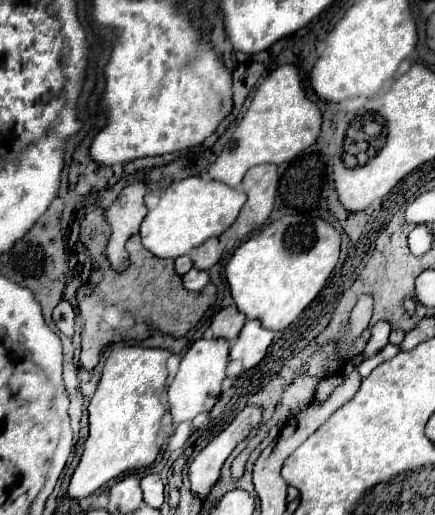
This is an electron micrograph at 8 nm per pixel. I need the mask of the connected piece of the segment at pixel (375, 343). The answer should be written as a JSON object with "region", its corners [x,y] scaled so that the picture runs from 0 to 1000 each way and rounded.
{"region":[[[892,623],[864,627],[855,635],[855,658],[846,662],[846,670],[837,678],[837,693],[851,693],[864,682],[874,682],[874,674],[883,674],[892,666],[892,650],[897,650],[897,627]]]}

